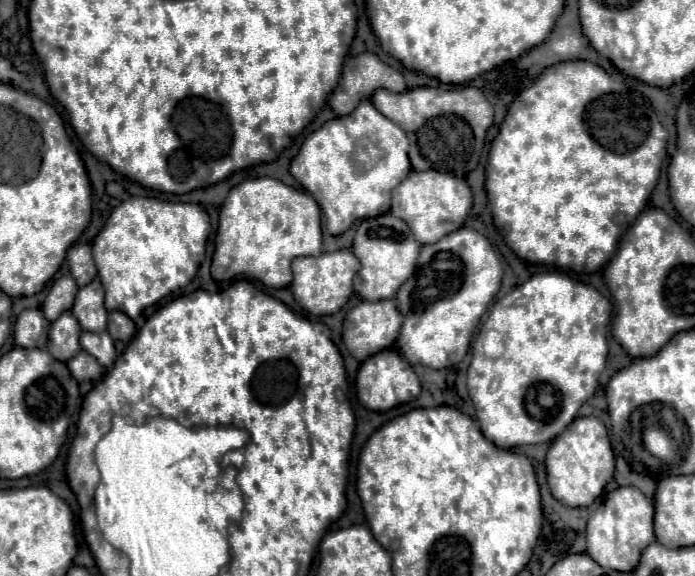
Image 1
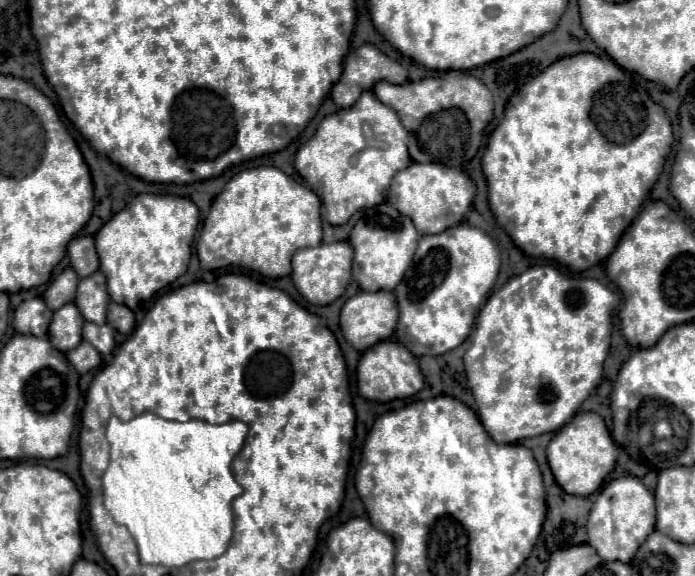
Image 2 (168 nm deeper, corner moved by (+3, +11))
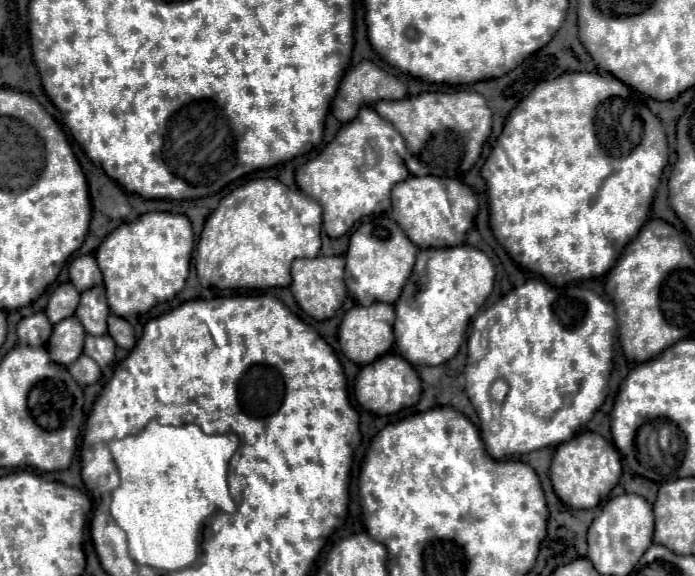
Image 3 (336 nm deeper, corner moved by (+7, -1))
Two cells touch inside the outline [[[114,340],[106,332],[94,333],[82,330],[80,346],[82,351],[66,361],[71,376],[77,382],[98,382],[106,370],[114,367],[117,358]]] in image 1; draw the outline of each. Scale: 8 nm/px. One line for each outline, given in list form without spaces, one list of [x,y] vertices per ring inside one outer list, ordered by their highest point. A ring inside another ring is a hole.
[[[82,330],[80,335],[80,346],[82,351],[93,355],[97,362],[105,368],[105,370],[114,367],[117,358],[114,340],[106,332],[94,333]]]
[[[81,351],[76,357],[66,361],[66,365],[69,372],[71,372],[71,376],[78,383],[83,381],[96,383],[106,373],[105,368],[97,362],[97,359],[85,351]]]

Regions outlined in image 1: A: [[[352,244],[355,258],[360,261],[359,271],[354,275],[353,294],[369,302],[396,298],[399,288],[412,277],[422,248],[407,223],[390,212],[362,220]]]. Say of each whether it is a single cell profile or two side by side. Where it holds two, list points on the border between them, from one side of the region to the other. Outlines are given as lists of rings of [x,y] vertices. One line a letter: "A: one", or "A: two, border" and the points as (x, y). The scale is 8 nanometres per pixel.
A: one

